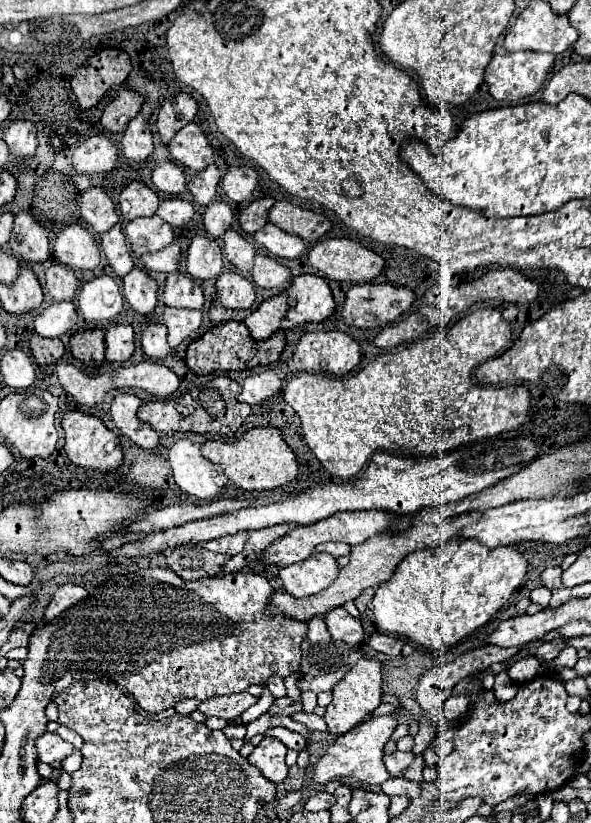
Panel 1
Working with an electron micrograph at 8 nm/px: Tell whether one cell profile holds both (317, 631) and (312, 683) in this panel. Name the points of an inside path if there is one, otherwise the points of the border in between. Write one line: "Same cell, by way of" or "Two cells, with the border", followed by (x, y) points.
Two cells, with the border (302, 675), (320, 675), (335, 672), (336, 670), (342, 668), (342, 666), (348, 665)

